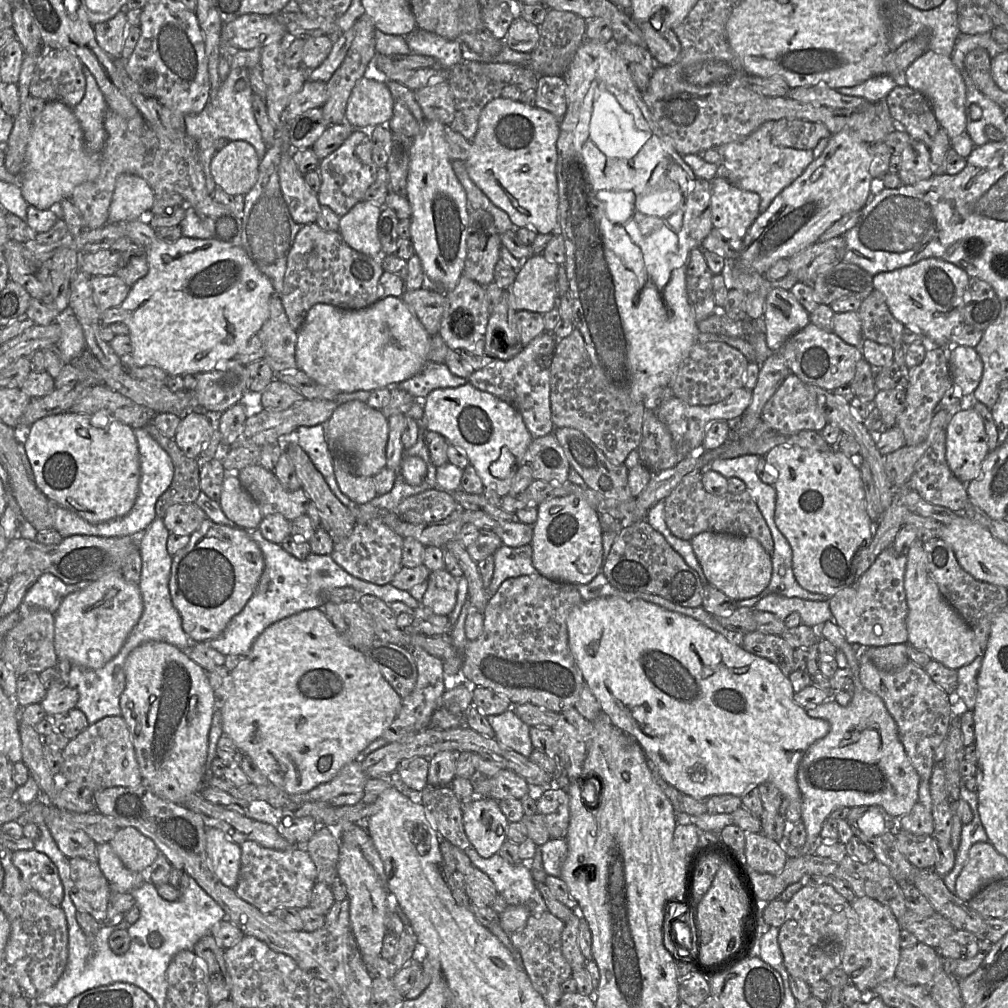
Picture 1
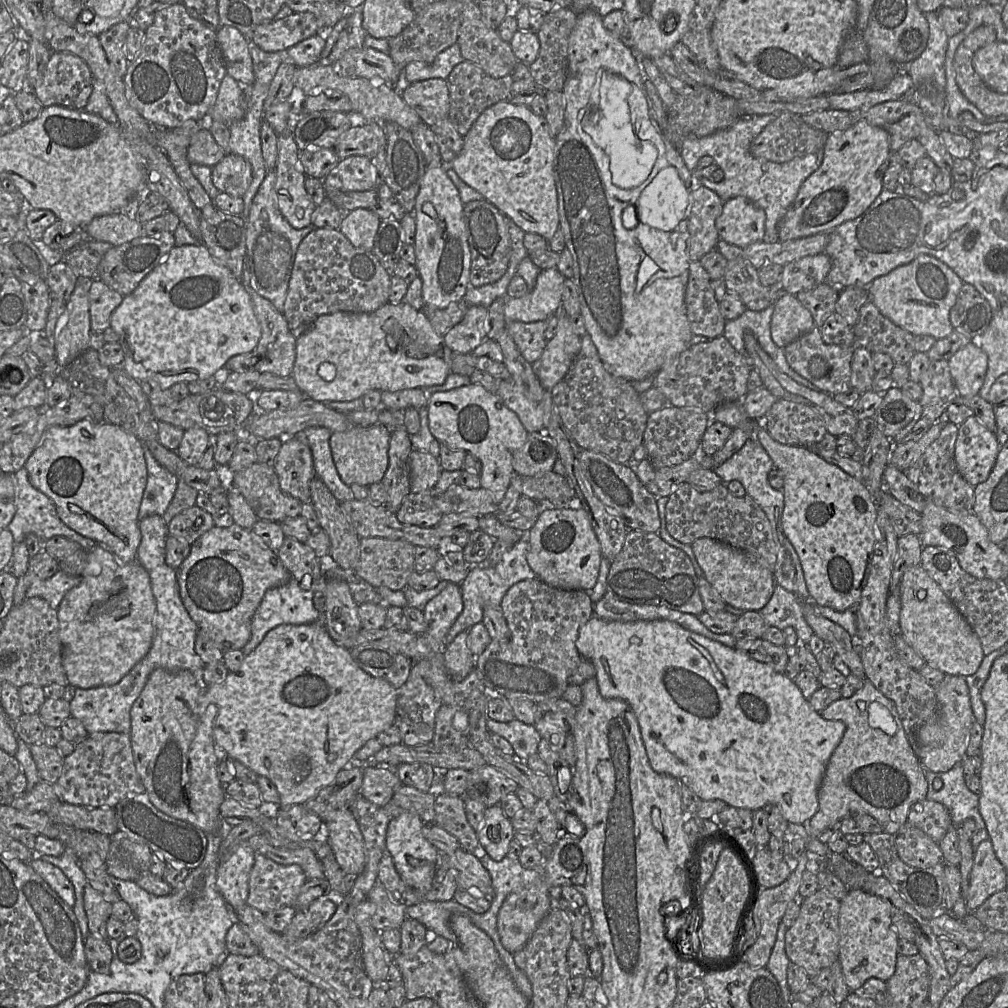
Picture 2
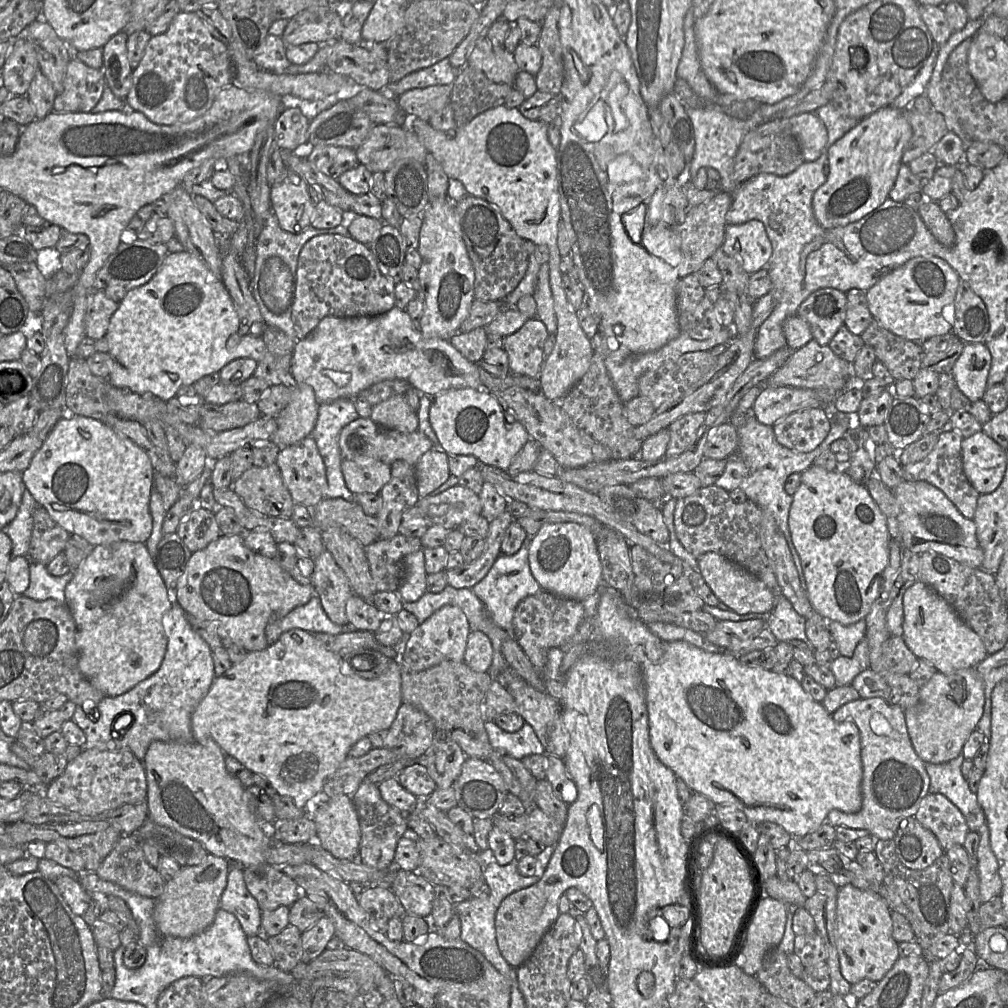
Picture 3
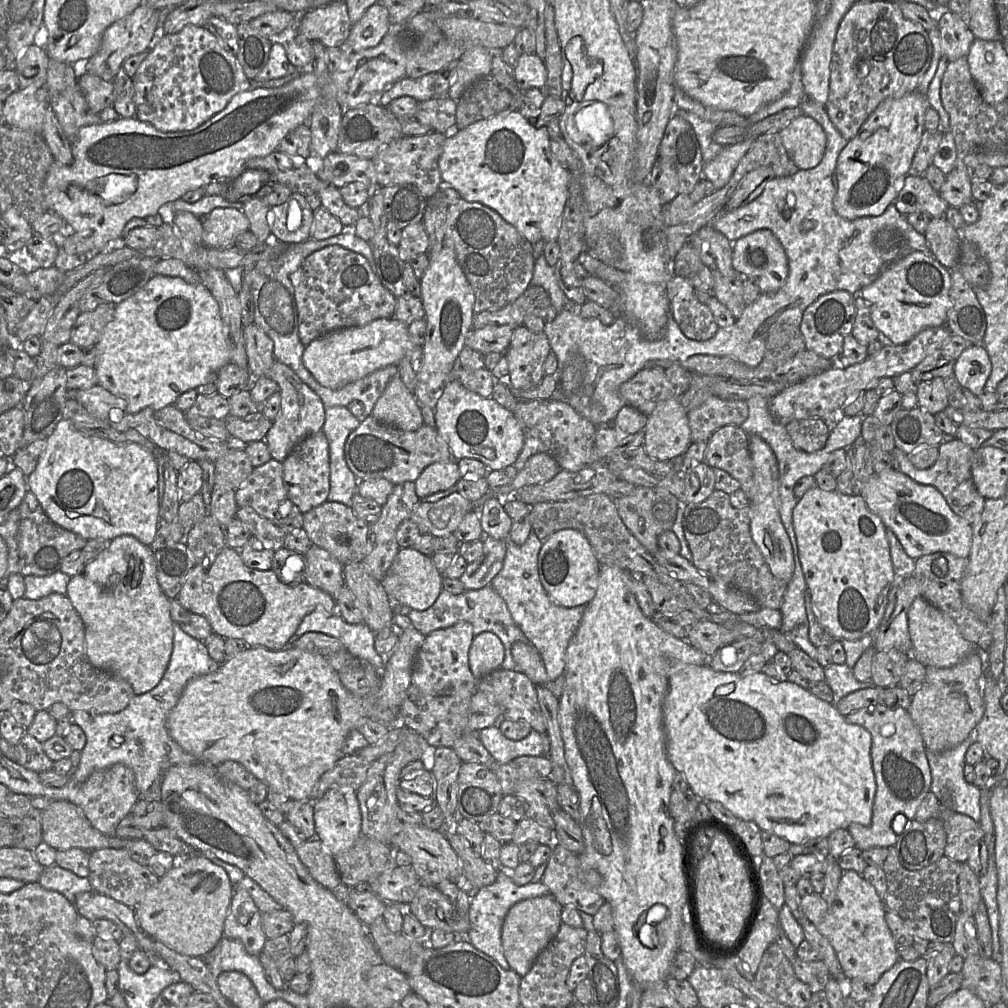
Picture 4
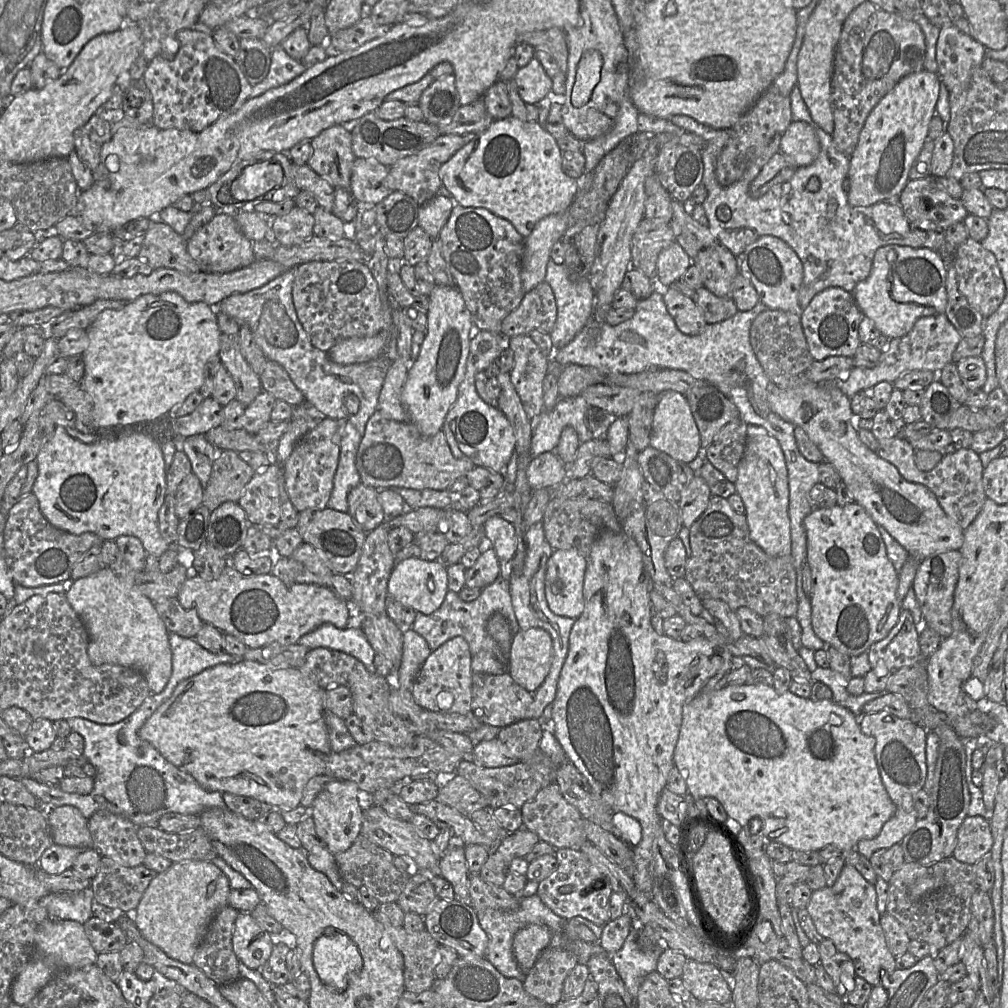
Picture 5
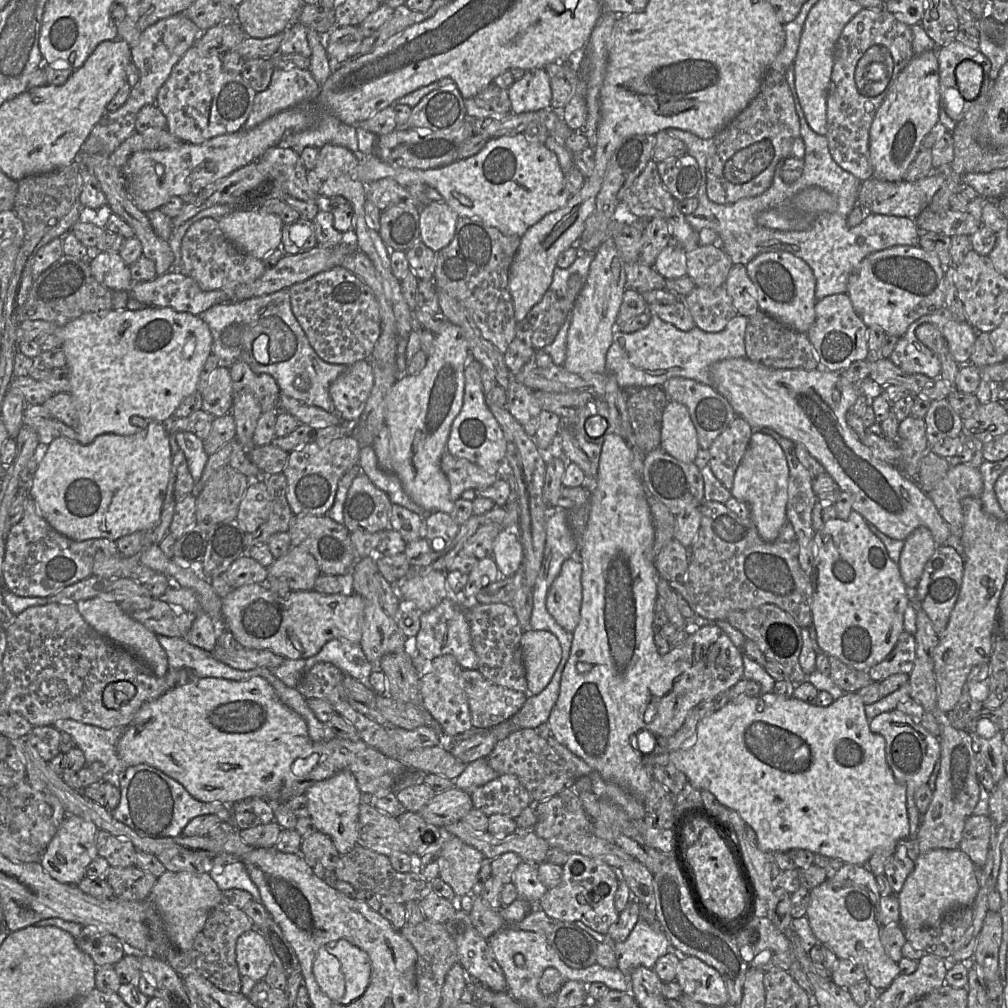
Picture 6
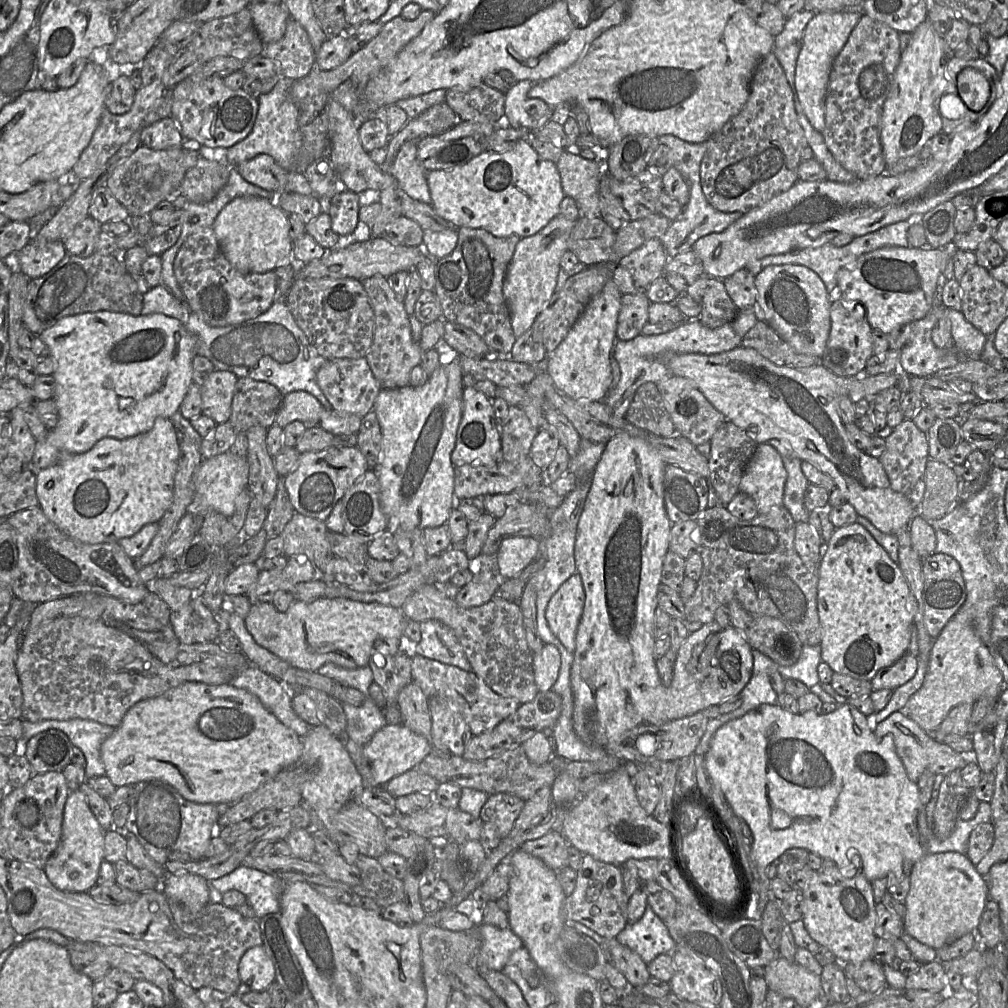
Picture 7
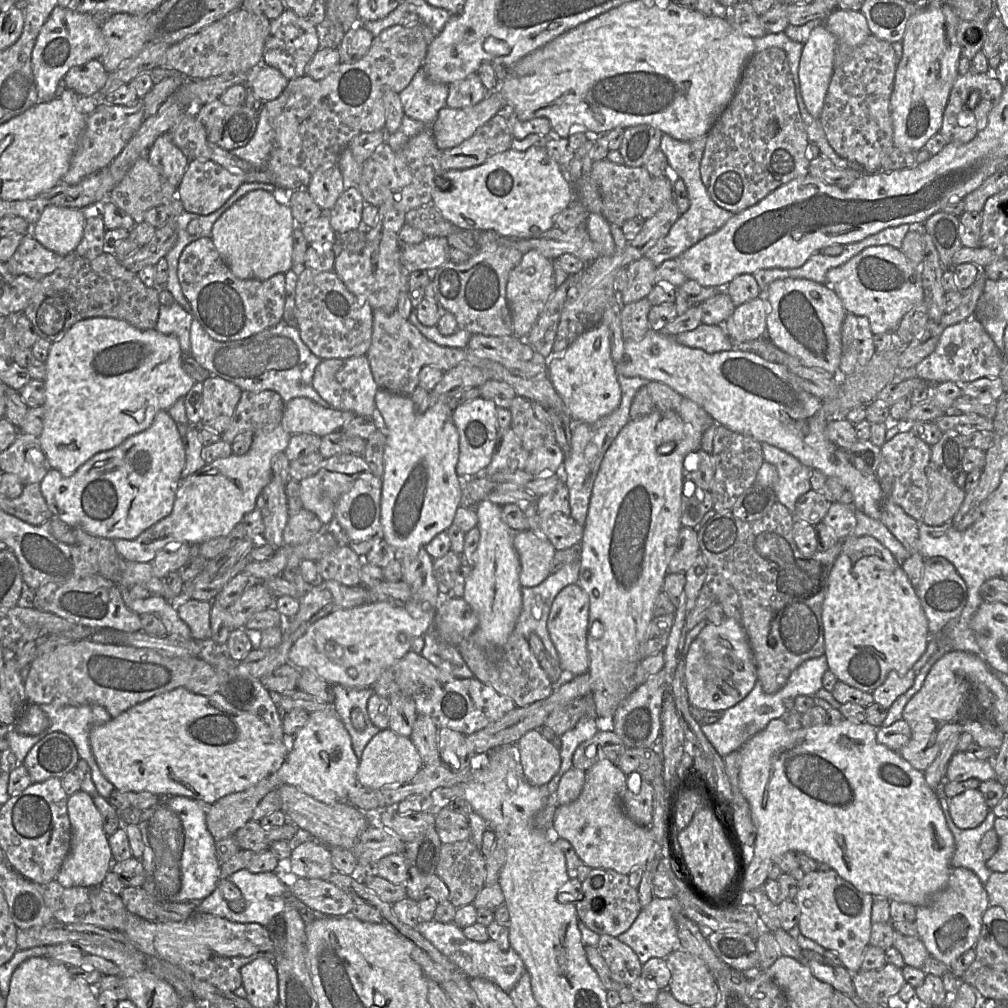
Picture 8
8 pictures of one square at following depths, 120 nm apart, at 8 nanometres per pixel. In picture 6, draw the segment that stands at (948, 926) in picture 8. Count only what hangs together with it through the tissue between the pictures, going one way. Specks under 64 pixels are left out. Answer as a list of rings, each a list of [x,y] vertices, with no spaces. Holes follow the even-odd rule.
[[[935,849],[920,854],[912,873],[897,894],[900,925],[903,929],[929,928],[939,925],[952,910],[972,906],[979,890],[976,866],[969,856],[957,849]]]

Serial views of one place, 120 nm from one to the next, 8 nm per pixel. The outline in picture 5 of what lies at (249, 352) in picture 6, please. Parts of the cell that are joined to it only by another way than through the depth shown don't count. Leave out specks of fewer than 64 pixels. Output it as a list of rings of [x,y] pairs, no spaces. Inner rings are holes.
[[[289,268],[264,286],[247,293],[232,294],[214,308],[217,312],[223,312],[233,318],[239,326],[246,324],[250,327],[265,358],[277,362],[286,370],[309,406],[319,412],[322,417],[337,421],[349,418],[362,438],[368,420],[377,411],[378,398],[386,374],[394,360],[398,358],[393,322],[391,332],[388,334],[388,345],[383,355],[364,363],[337,364],[326,352],[312,345],[298,319],[292,298],[295,276],[296,268]],[[351,393],[360,400],[360,409],[355,415],[349,415],[344,405],[345,397]]]

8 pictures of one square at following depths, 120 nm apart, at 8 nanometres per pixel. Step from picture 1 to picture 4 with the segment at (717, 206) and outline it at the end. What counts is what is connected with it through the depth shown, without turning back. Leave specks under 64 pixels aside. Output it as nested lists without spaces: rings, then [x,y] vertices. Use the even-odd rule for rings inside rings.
[[[759,229],[732,243],[733,268],[744,278],[752,279],[762,293],[775,293],[786,282],[789,274],[786,252],[770,229]]]

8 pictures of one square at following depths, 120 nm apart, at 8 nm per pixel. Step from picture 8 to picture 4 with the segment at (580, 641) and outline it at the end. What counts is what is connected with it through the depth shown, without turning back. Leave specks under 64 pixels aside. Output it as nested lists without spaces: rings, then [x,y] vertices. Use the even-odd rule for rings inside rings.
[[[562,529],[550,535],[538,555],[538,573],[543,588],[556,605],[571,608],[587,605],[596,594],[601,564],[587,538],[575,529]]]

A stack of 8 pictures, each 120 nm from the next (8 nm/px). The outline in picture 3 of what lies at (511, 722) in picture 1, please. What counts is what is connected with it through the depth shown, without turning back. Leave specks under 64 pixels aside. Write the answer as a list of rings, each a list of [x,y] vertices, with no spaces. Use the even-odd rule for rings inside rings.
[[[486,721],[485,729],[492,748],[500,756],[509,755],[521,760],[532,754],[546,754],[534,729],[526,722],[514,733],[502,730],[495,721]]]

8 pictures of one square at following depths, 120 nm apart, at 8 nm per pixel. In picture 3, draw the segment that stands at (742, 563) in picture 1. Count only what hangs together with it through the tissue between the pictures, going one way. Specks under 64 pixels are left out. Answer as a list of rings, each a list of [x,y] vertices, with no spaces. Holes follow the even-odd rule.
[[[706,552],[698,558],[699,570],[713,593],[738,614],[770,613],[775,596],[758,577],[716,552]]]

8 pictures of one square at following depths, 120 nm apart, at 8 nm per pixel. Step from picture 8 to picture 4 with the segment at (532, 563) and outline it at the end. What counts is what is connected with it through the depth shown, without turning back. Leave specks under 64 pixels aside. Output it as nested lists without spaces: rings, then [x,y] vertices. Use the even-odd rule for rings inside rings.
[[[490,495],[476,505],[484,535],[508,539],[513,520],[505,512],[503,503],[501,497]]]

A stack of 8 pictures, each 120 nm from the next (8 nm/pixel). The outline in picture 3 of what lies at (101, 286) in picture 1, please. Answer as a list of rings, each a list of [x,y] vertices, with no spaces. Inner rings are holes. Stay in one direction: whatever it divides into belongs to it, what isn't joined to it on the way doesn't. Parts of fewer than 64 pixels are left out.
[[[93,291],[84,318],[86,337],[95,341],[103,338],[118,307],[119,303],[109,299],[102,291]]]

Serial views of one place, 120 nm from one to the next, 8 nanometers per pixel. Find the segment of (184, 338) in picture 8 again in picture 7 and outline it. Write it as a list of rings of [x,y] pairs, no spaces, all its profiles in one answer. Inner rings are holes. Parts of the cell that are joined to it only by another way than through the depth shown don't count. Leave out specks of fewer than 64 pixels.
[[[164,286],[151,287],[143,294],[142,315],[164,314],[186,326],[191,310],[176,299]]]

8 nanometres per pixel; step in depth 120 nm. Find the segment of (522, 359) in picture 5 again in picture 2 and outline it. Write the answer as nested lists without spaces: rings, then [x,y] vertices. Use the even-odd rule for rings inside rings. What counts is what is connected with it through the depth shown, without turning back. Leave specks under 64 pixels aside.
[[[547,321],[536,322],[507,322],[506,330],[513,339],[523,358],[533,365],[537,365],[545,345],[545,329]]]

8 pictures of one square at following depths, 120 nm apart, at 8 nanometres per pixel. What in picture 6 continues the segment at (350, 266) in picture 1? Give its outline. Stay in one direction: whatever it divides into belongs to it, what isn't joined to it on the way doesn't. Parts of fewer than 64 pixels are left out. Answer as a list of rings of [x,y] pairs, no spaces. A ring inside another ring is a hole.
[[[342,266],[289,288],[292,311],[317,354],[326,362],[351,365],[368,360],[380,336],[379,304],[369,286]]]

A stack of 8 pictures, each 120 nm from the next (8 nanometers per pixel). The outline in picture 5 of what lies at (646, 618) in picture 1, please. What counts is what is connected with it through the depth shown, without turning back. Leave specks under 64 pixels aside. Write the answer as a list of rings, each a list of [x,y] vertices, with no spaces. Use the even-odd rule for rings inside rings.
[[[742,684],[742,685],[728,685],[722,689],[711,691],[711,692],[699,692],[693,699],[688,701],[684,707],[682,712],[682,723],[679,732],[679,737],[677,744],[673,753],[673,762],[674,766],[682,773],[687,785],[687,794],[692,796],[693,798],[707,798],[713,797],[717,799],[722,806],[724,807],[729,821],[734,822],[738,825],[738,827],[742,827],[744,830],[748,830],[748,823],[752,818],[759,818],[762,822],[761,830],[757,834],[753,834],[755,836],[760,836],[765,838],[766,841],[775,841],[784,844],[785,846],[791,848],[792,850],[800,850],[800,851],[820,851],[827,845],[835,845],[839,847],[844,853],[852,850],[856,850],[857,843],[863,839],[873,839],[875,838],[881,831],[883,825],[894,815],[896,807],[892,800],[890,799],[880,776],[878,765],[875,758],[875,745],[876,739],[873,736],[865,735],[859,726],[858,718],[856,718],[848,709],[843,706],[835,703],[833,700],[821,700],[821,701],[813,701],[810,698],[803,698],[793,694],[792,692],[778,692],[775,690],[773,686],[769,686],[766,684]]]

